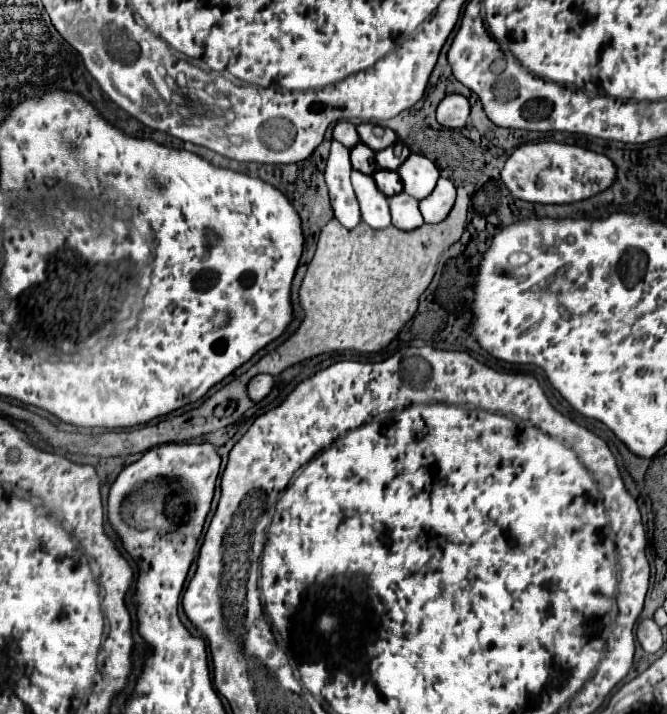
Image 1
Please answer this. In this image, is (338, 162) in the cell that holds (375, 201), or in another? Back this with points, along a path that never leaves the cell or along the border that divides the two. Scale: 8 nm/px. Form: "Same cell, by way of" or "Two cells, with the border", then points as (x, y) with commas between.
Two cells, with the border (354, 170), (351, 173), (350, 178), (358, 204), (360, 205), (360, 214), (362, 220)

